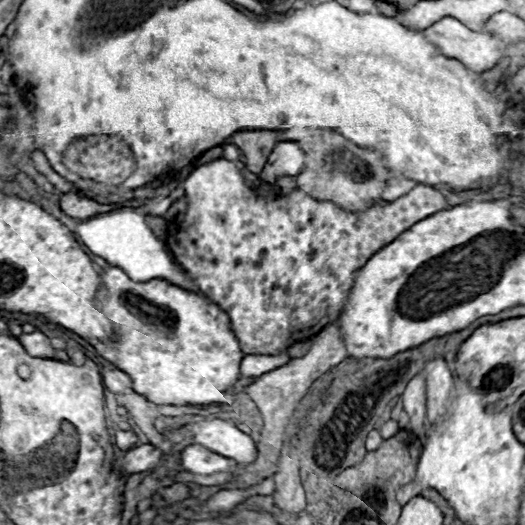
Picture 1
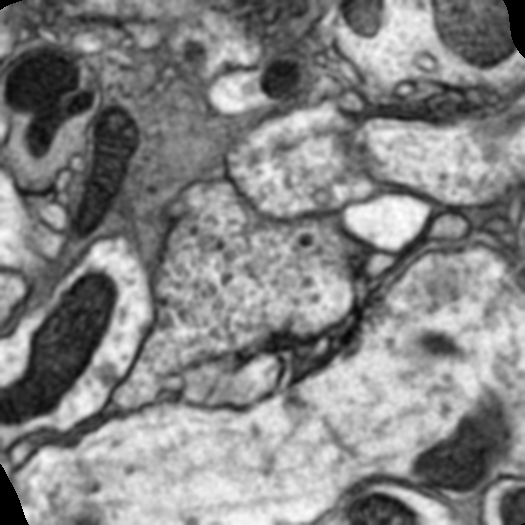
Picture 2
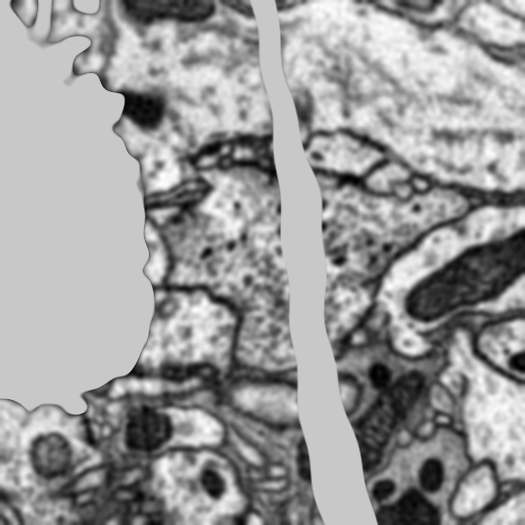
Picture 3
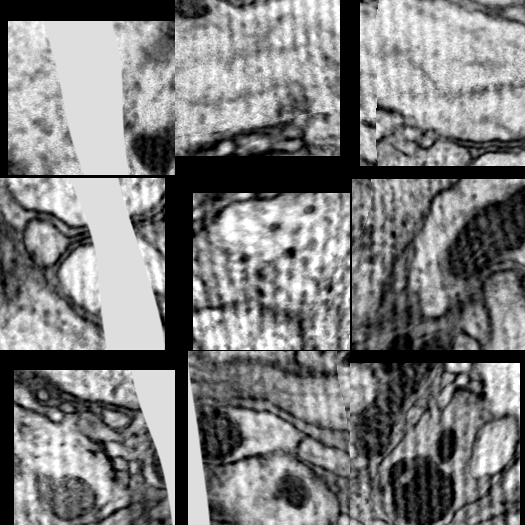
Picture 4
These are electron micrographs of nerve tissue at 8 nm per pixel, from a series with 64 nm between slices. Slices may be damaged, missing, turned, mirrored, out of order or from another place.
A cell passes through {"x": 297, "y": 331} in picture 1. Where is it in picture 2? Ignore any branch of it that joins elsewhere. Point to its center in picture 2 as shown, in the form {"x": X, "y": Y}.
{"x": 230, "y": 281}

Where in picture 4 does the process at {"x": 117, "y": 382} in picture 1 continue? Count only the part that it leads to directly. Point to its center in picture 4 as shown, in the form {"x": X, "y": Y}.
{"x": 116, "y": 420}

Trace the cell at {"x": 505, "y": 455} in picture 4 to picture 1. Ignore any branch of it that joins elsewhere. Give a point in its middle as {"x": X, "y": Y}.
{"x": 419, "y": 519}

